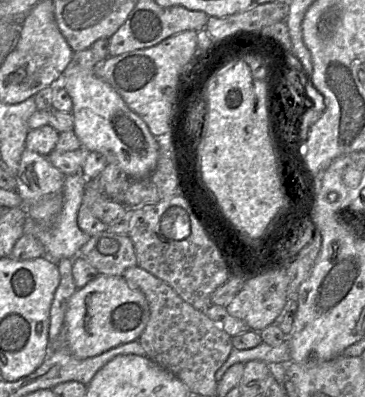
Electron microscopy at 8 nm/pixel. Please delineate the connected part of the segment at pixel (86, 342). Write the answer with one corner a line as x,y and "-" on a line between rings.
98,275
77,289
69,299
63,326
73,356
86,359
111,348
138,340
149,320
149,306
144,294
130,287
123,276

